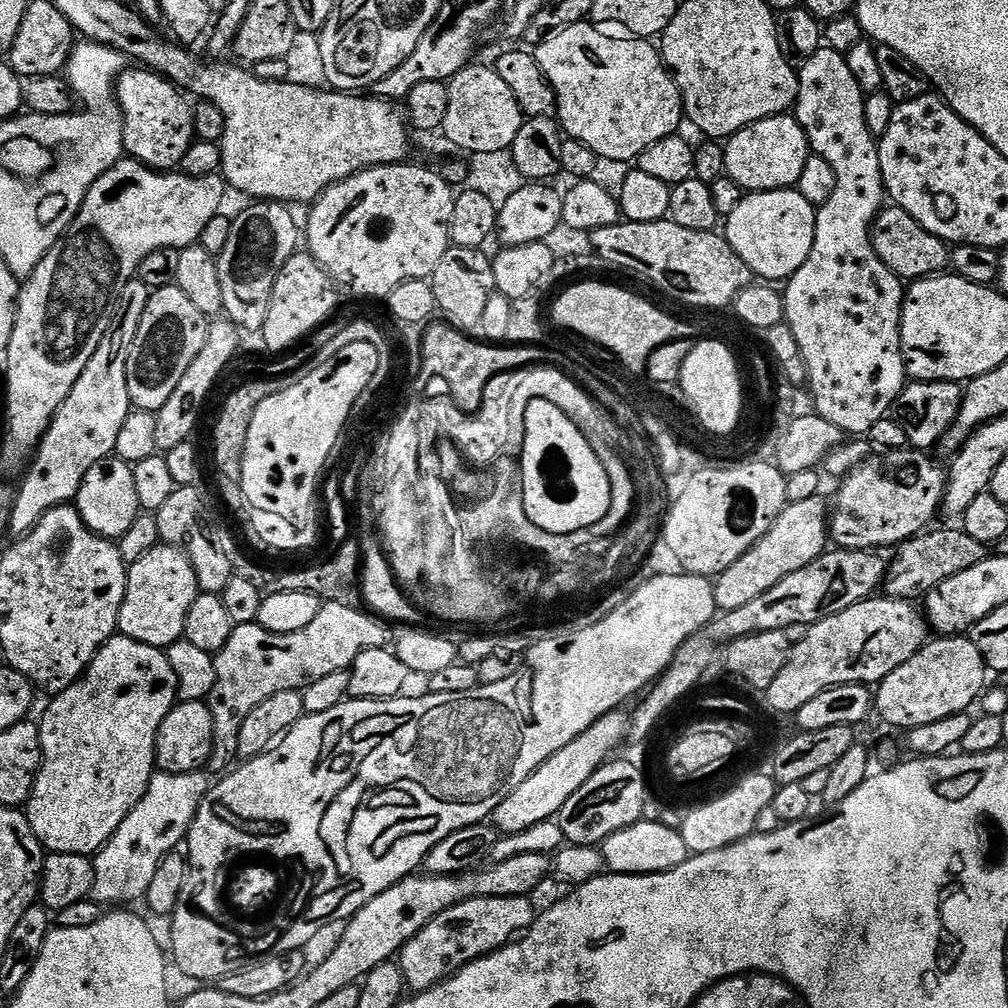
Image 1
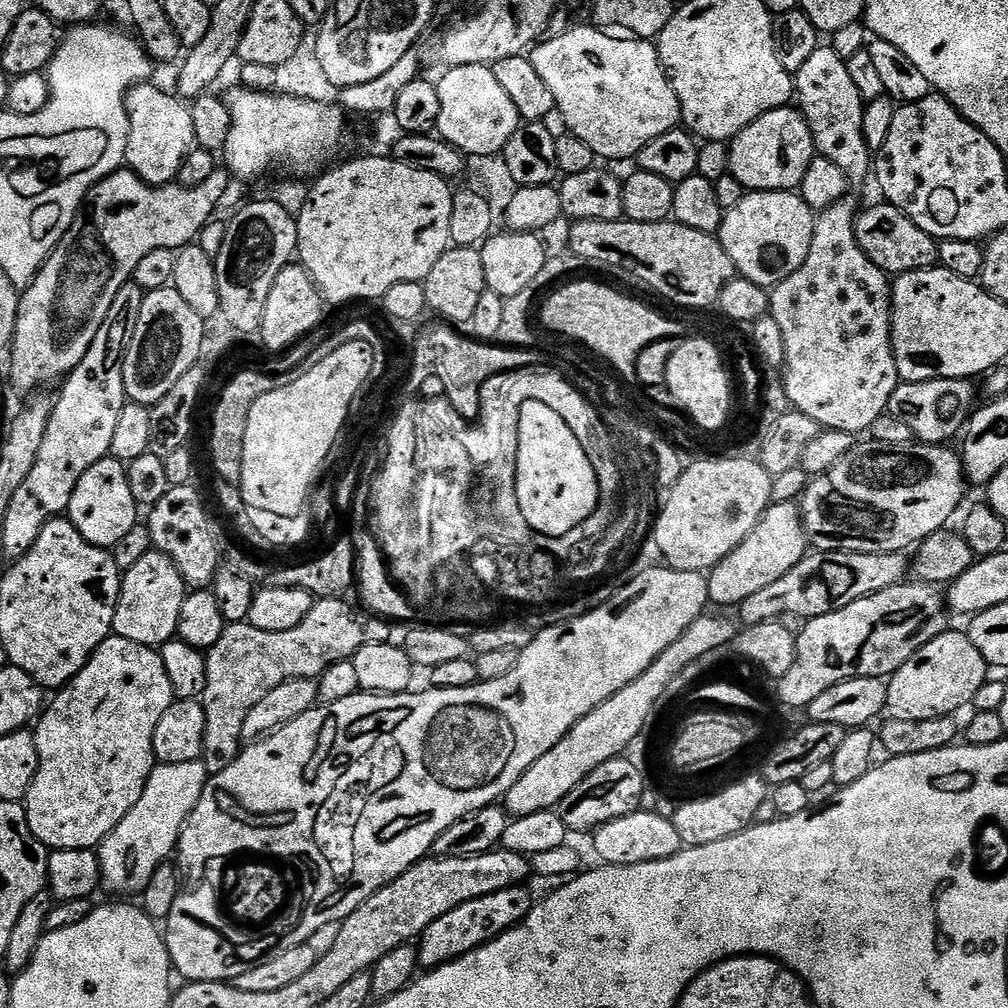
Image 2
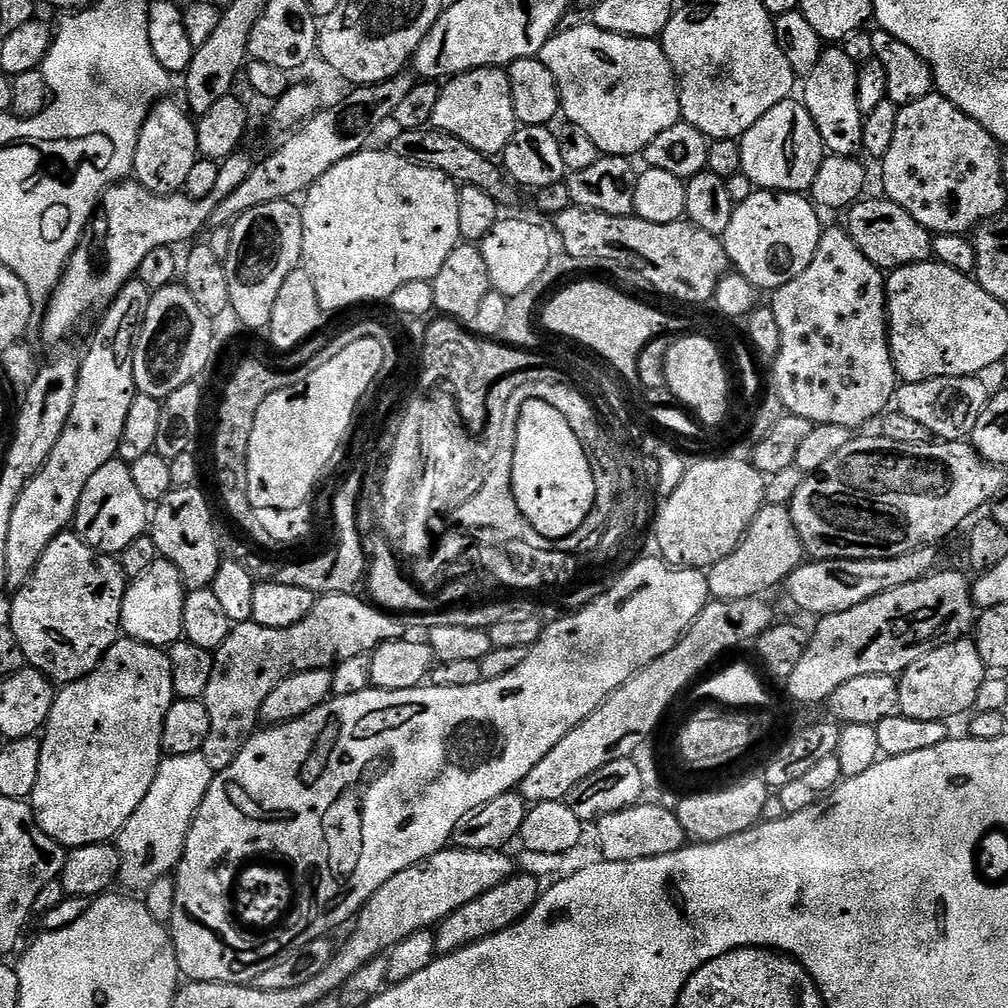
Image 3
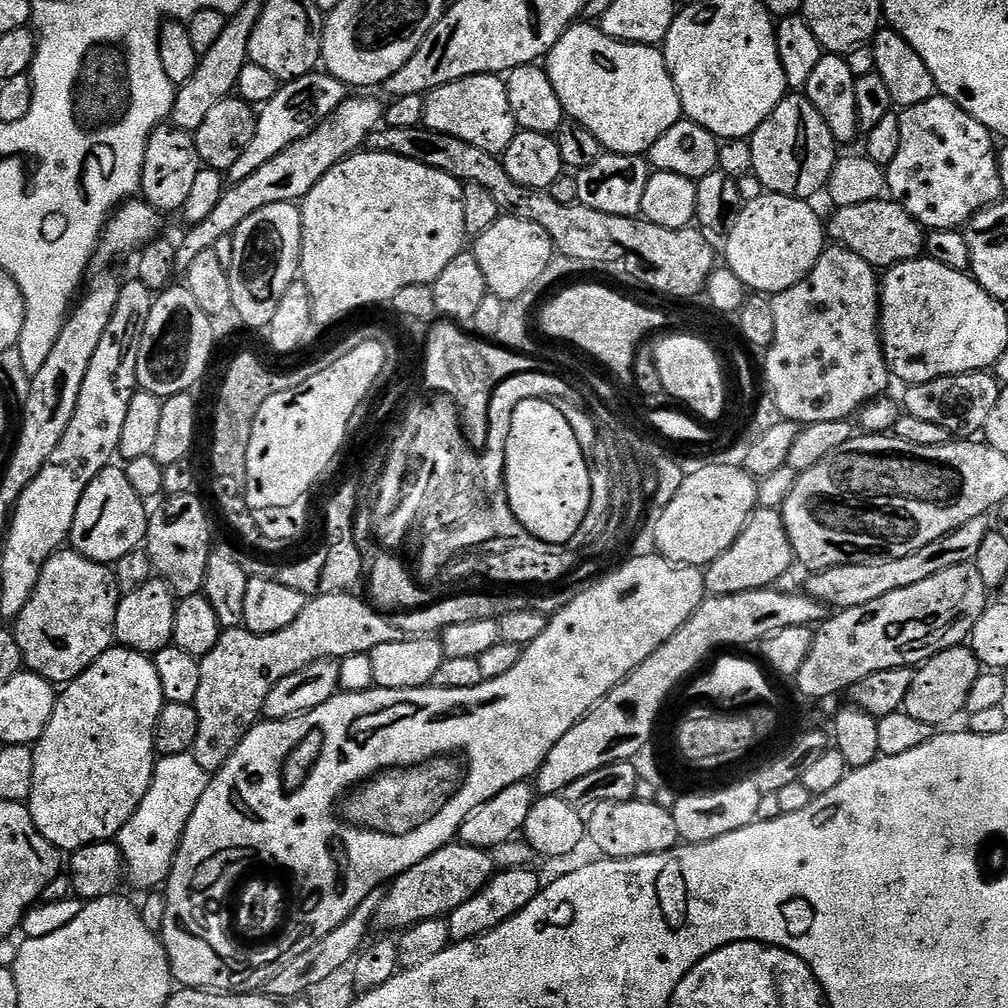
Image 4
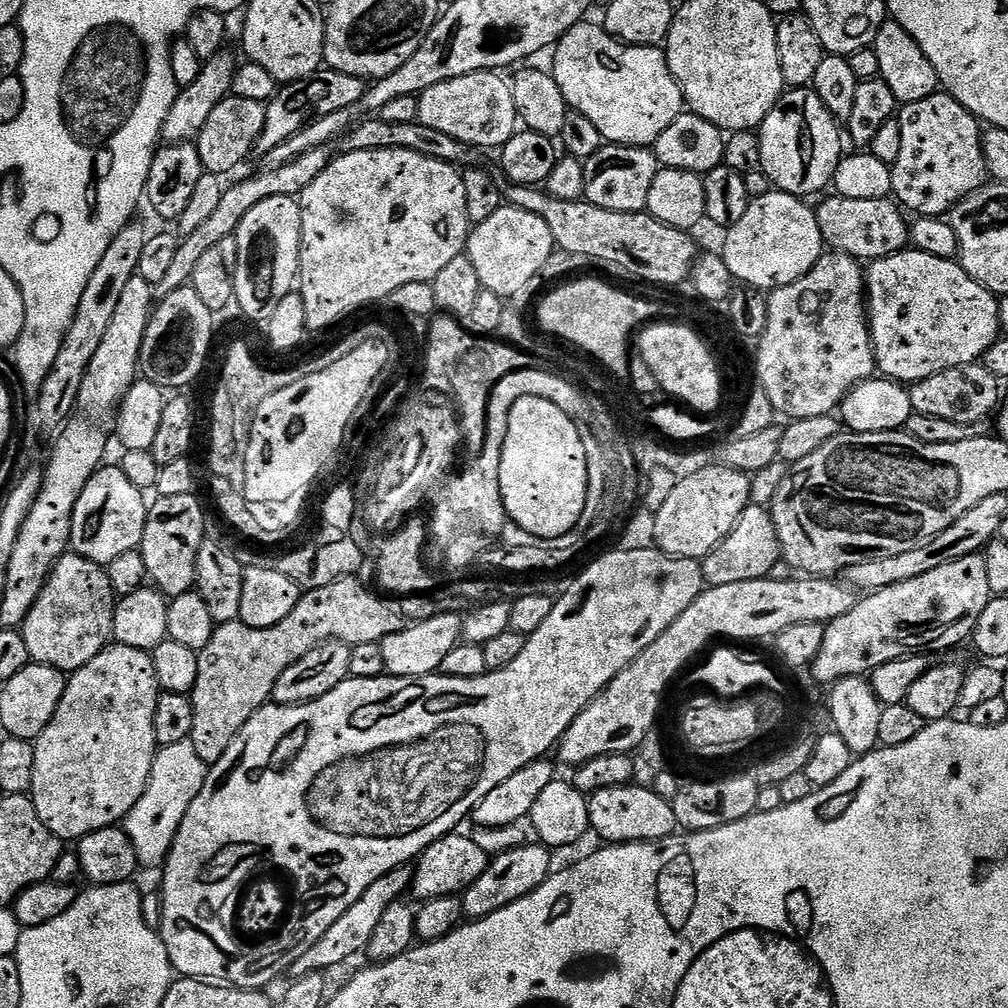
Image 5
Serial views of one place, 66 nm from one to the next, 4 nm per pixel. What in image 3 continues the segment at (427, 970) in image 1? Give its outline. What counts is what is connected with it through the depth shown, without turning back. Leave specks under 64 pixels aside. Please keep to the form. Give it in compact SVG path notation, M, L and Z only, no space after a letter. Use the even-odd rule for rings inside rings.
M525 874L512 875L492 890L487 890L481 897L474 898L460 909L454 910L435 925L437 953L456 952L460 948L506 930L535 906L536 901L540 899L541 891L542 884L539 879Z

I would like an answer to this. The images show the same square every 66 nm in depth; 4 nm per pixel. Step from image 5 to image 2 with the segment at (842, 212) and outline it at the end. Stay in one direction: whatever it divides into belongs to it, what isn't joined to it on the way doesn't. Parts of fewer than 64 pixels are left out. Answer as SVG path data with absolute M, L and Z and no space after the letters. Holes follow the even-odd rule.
M879 202L856 217L856 237L862 250L878 266L889 274L913 272L923 268L937 267L940 258L940 245L936 237L926 234L922 226L918 226L902 210L893 204Z

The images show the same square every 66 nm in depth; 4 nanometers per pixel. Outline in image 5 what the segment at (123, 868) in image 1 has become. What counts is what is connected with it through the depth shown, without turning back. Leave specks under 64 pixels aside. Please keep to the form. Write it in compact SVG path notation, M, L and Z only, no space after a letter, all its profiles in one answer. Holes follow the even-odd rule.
M191 740L174 742L174 746L166 746L157 751L152 773L148 779L142 798L130 810L130 814L122 821L125 834L134 842L136 857L141 865L163 865L168 859L174 838L182 826L182 818L186 818L186 810L190 810L190 802L198 798L202 786L208 777L209 765L198 758L198 750L194 750Z

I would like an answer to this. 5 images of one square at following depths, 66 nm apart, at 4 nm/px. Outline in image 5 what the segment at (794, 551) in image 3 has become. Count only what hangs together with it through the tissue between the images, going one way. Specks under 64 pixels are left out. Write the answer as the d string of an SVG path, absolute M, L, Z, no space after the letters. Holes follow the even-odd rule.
M749 503L748 509L738 518L734 530L726 539L702 561L705 585L717 588L730 586L730 582L750 582L771 577L772 572L782 560L780 543L776 527L772 521L772 513L754 503Z

